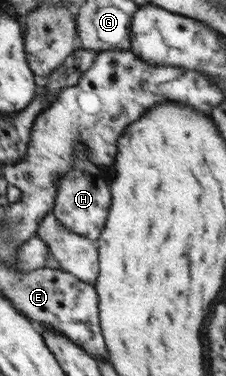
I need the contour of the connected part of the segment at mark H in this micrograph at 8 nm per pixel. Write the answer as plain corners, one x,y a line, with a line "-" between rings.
76,145
76,159
78,160
74,166
60,177
59,187
55,191
56,203
53,214
69,231
96,241
102,235
108,221
112,202
112,178
106,166
94,164
90,160
87,146

